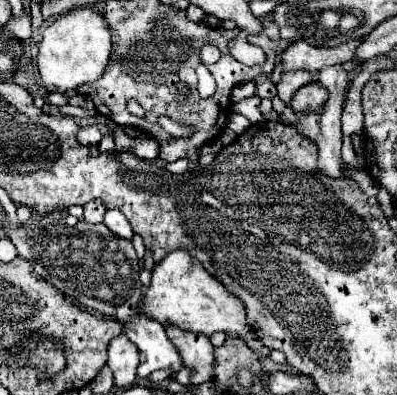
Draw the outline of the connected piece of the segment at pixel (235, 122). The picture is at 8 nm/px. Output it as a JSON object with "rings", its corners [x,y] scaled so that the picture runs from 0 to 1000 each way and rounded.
{"rings":[[[602,284],[577,286],[577,309],[572,309],[572,319],[597,342],[607,342],[632,316],[632,309],[617,294],[602,289]]]}

